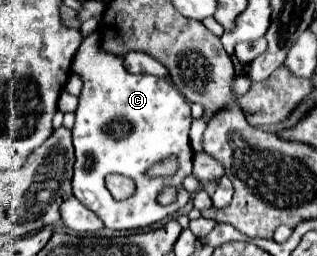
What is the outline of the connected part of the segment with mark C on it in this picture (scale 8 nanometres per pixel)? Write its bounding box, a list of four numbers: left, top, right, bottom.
[72,31,194,229]

